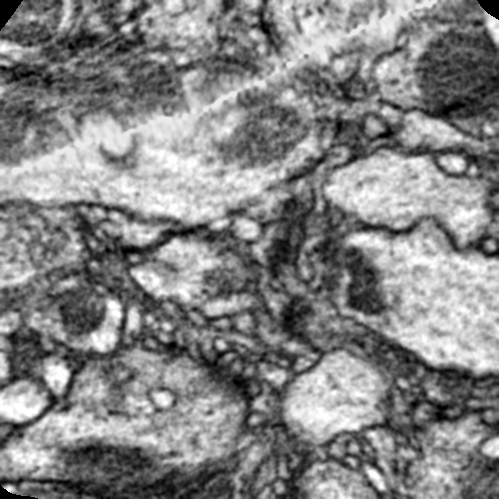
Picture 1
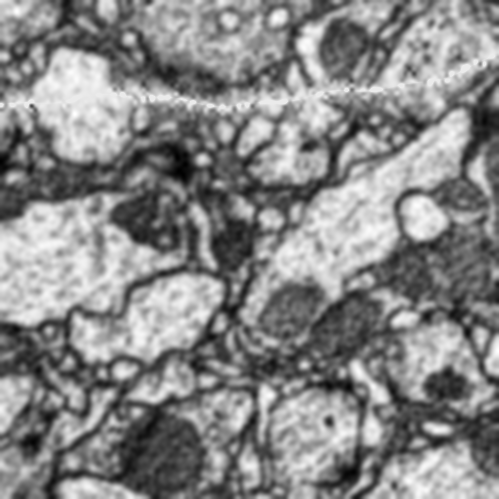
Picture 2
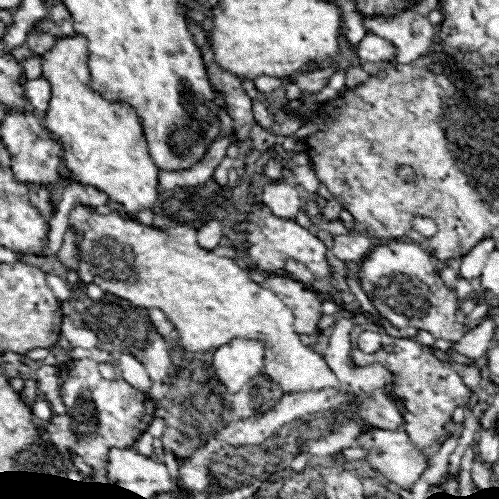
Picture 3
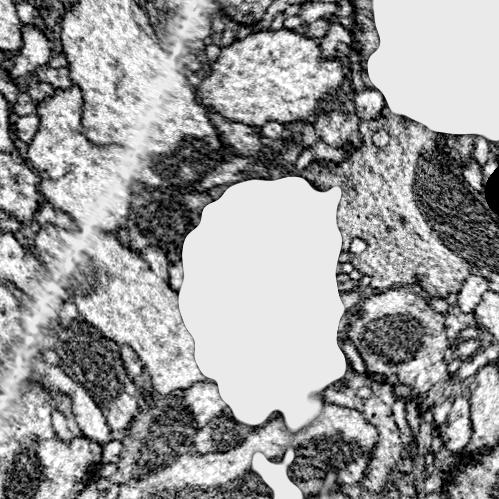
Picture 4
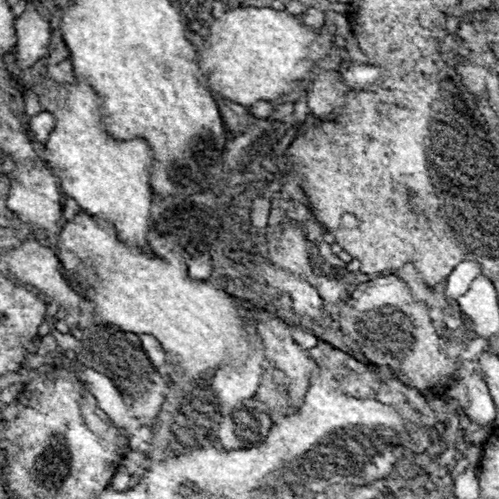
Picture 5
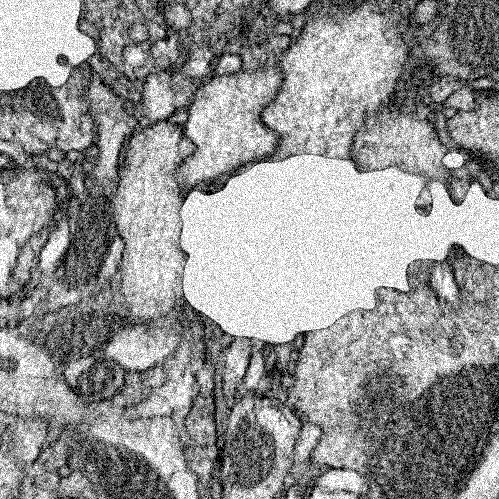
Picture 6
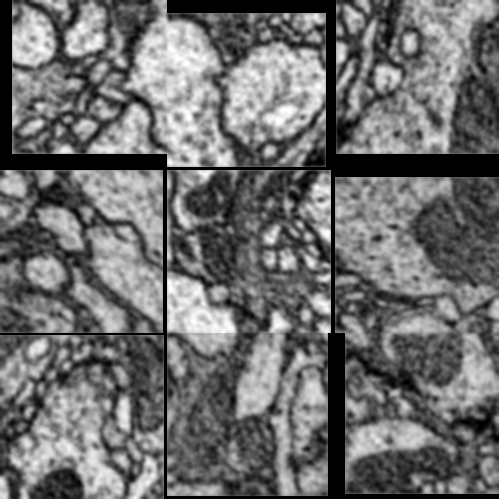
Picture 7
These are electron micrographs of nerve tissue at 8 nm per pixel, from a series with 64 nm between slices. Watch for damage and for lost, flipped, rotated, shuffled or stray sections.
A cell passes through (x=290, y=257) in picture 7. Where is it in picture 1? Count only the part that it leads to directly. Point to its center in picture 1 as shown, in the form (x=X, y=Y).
(x=245, y=325)

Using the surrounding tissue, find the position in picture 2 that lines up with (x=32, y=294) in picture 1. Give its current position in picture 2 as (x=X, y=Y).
(x=392, y=27)

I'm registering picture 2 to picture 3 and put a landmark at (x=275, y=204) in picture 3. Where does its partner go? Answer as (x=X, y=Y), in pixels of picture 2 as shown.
(x=265, y=141)

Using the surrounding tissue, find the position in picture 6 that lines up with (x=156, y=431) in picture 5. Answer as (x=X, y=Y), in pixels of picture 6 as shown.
(x=46, y=315)

